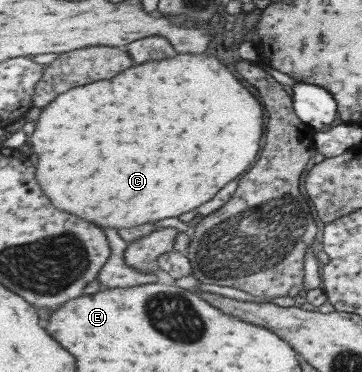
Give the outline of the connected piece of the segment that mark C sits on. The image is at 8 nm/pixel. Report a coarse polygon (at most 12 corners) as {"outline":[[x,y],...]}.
{"outline":[[204,53],[60,94],[56,207],[171,223],[258,159],[262,105]]}

